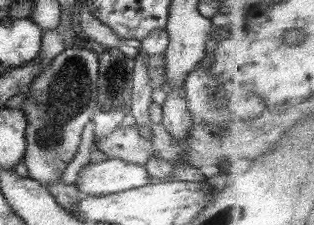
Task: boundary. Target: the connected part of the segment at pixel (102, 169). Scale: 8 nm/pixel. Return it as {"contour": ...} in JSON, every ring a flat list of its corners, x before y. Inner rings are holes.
{"contour":[[111,158,82,167,75,185,83,195,103,196,146,184,149,184,149,174,144,166]]}

